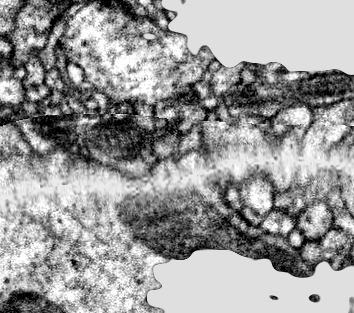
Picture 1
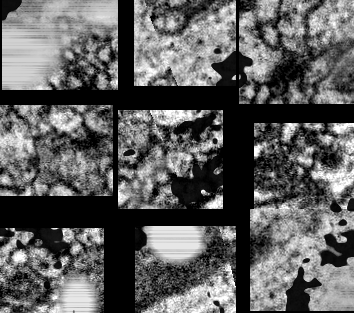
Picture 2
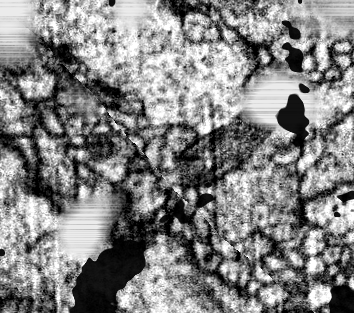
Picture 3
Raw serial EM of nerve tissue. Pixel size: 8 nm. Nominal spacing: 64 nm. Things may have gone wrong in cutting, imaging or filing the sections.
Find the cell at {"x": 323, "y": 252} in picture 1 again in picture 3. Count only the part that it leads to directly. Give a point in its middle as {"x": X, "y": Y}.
{"x": 271, "y": 295}

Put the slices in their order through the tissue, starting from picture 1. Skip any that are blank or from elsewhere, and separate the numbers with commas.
1, 2, 3

